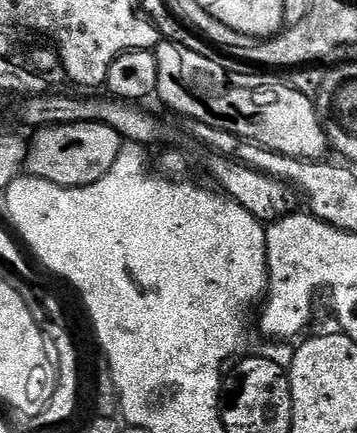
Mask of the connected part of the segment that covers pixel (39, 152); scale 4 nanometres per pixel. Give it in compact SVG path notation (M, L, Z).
M73 122L70 125L37 129L27 147L25 173L62 187L87 186L107 174L124 150L124 140L114 128L99 122Z

